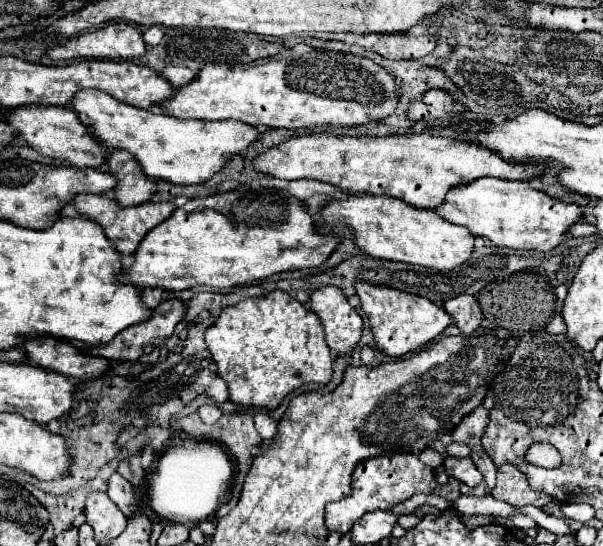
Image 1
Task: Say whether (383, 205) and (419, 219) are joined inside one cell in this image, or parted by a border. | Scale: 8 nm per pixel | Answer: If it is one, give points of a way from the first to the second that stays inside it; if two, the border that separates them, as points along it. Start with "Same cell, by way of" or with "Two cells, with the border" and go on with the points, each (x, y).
Same cell, by way of (401, 218)

